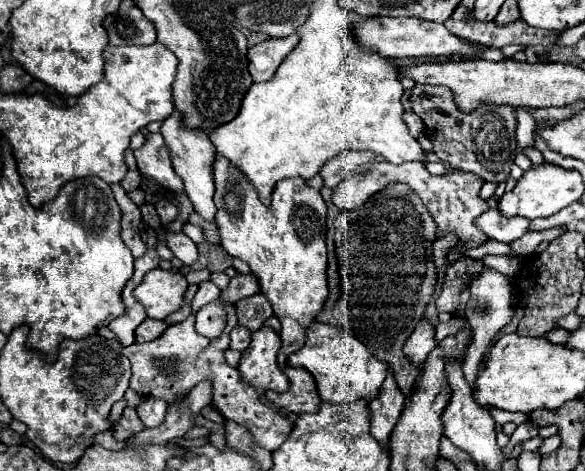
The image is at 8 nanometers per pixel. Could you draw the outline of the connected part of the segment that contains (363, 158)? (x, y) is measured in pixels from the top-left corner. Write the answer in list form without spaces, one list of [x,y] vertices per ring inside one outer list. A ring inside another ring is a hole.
[[[347,152],[347,154],[341,154],[341,156],[335,156],[333,160],[327,162],[327,166],[323,166],[319,170],[321,178],[323,178],[323,184],[327,188],[335,188],[339,184],[339,180],[347,178],[355,168],[367,164],[367,162],[373,162],[375,160],[375,154],[373,152]]]

